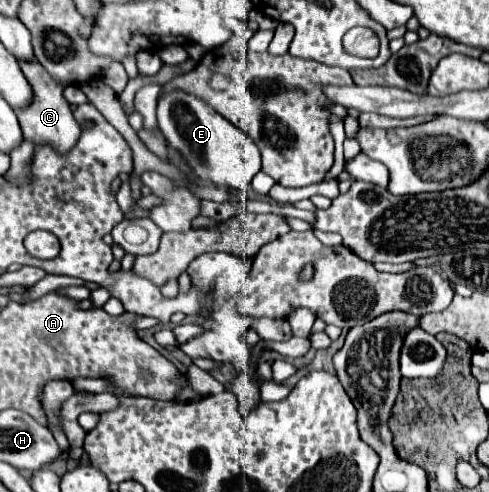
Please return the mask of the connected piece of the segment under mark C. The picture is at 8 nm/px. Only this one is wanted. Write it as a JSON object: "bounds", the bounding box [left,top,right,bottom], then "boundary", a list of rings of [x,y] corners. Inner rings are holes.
{"bounds":[17,62,81,154],"boundary":[[[19,62],[19,64],[21,64],[21,70],[23,70],[25,78],[33,86],[33,94],[35,94],[35,100],[29,108],[17,110],[19,124],[21,124],[25,140],[33,142],[35,146],[41,146],[41,144],[51,146],[57,154],[71,152],[73,146],[77,144],[79,136],[81,136],[81,126],[75,120],[69,102],[63,98],[63,88],[65,86],[61,86],[61,82],[53,82],[53,78],[49,78],[47,70],[41,64],[37,64],[37,66],[29,66],[29,62]]]}

